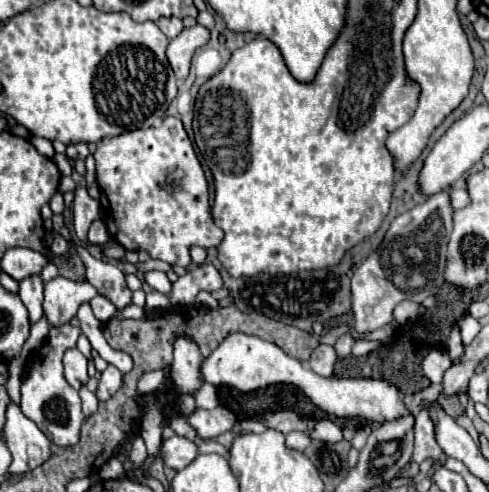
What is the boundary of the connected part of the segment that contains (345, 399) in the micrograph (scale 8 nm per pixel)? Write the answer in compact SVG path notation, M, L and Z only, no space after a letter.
M229 334L227 342L221 342L201 364L201 374L209 384L227 384L241 392L253 392L257 388L265 388L269 384L293 384L301 388L313 404L317 404L323 412L333 416L359 416L371 422L391 422L395 418L403 418L409 414L401 390L389 380L375 380L375 378L323 378L315 372L301 366L299 360L287 356L279 346L273 342L261 340L249 334Z

